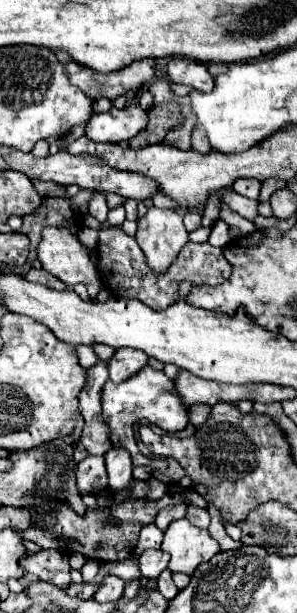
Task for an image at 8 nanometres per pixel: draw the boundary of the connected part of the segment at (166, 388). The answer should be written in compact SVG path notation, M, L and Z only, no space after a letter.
M149 365L143 367L137 375L133 375L125 383L113 385L111 381L107 381L101 403L103 403L103 419L111 429L111 443L115 447L127 449L131 453L133 465L149 465L149 459L139 453L133 437L133 425L137 421L148 421L149 424L154 424L167 433L183 430L189 423L187 407L183 407L183 403L179 403L179 395L175 395L175 383L163 371L157 371Z

